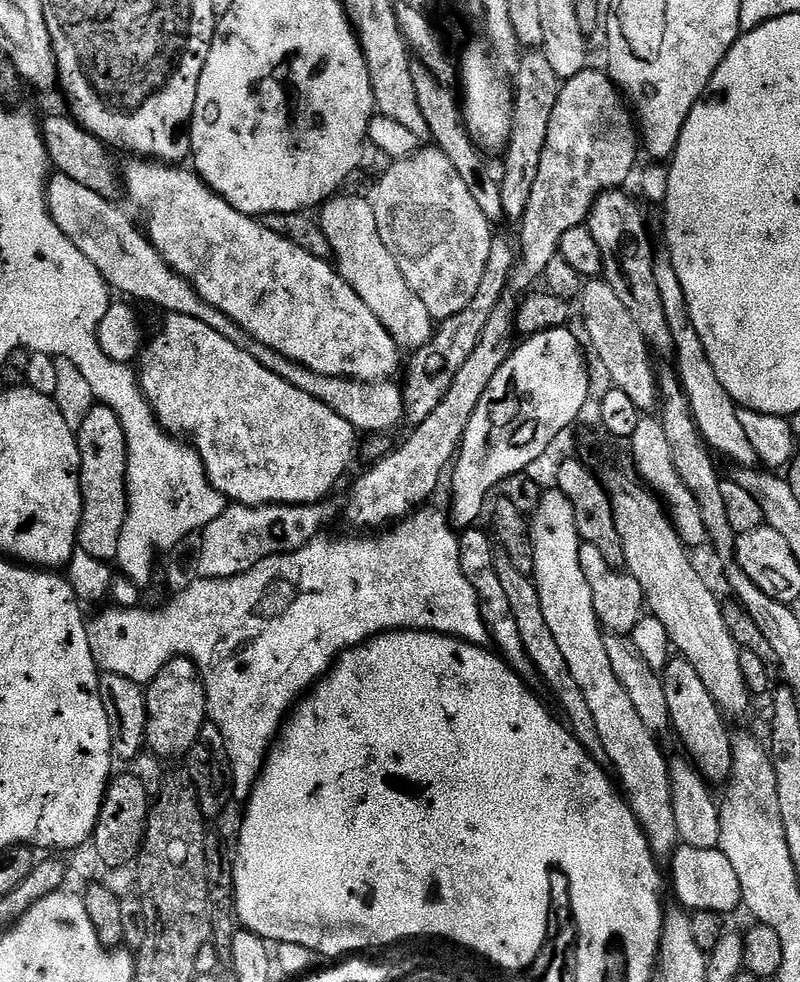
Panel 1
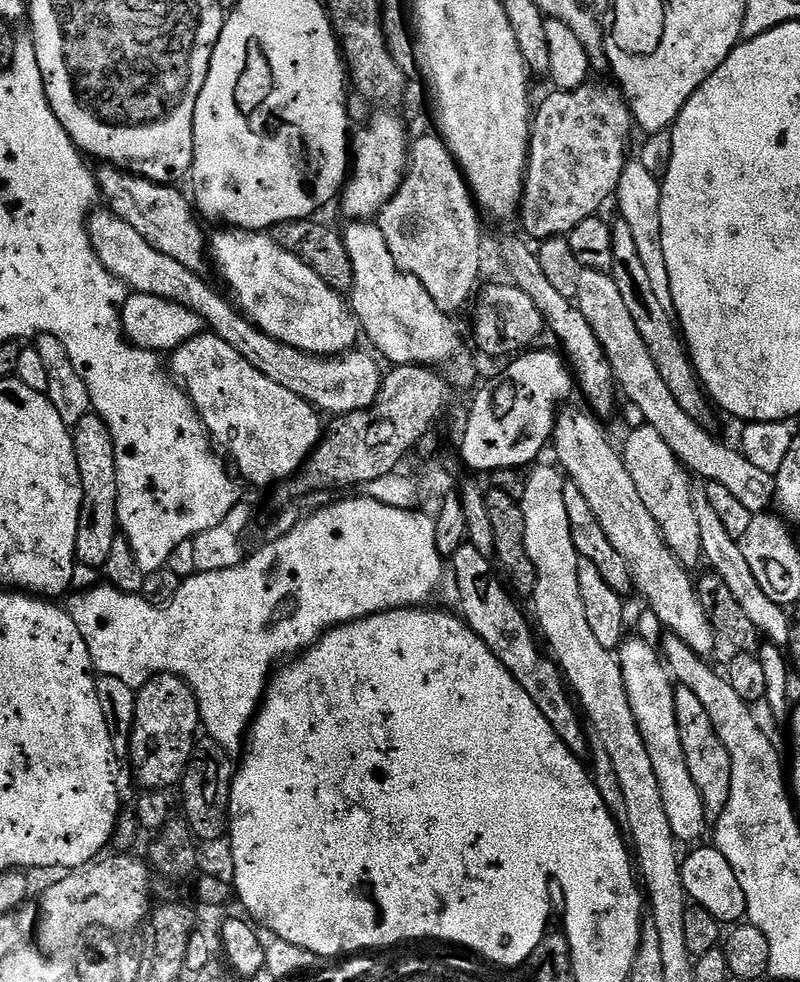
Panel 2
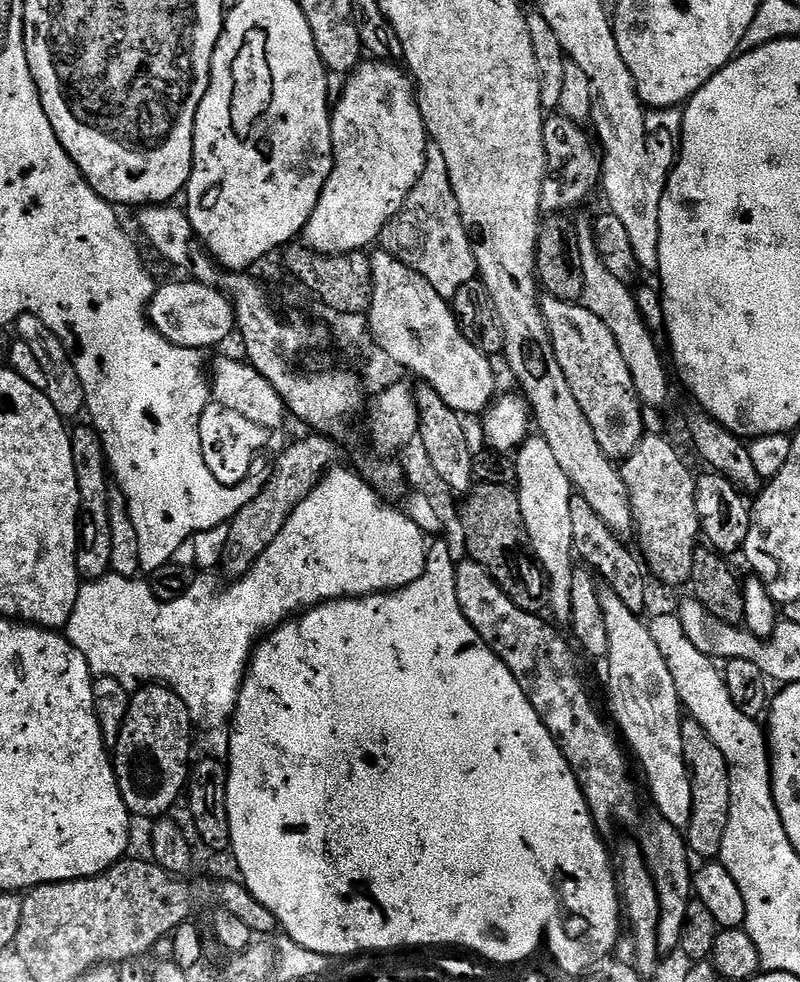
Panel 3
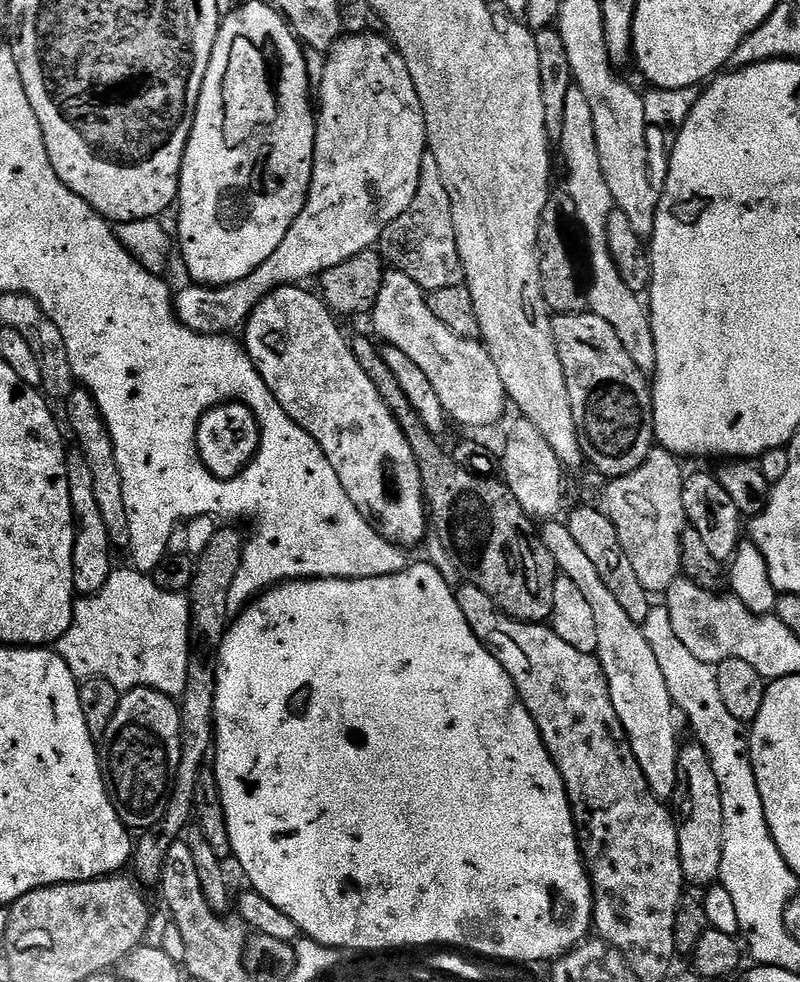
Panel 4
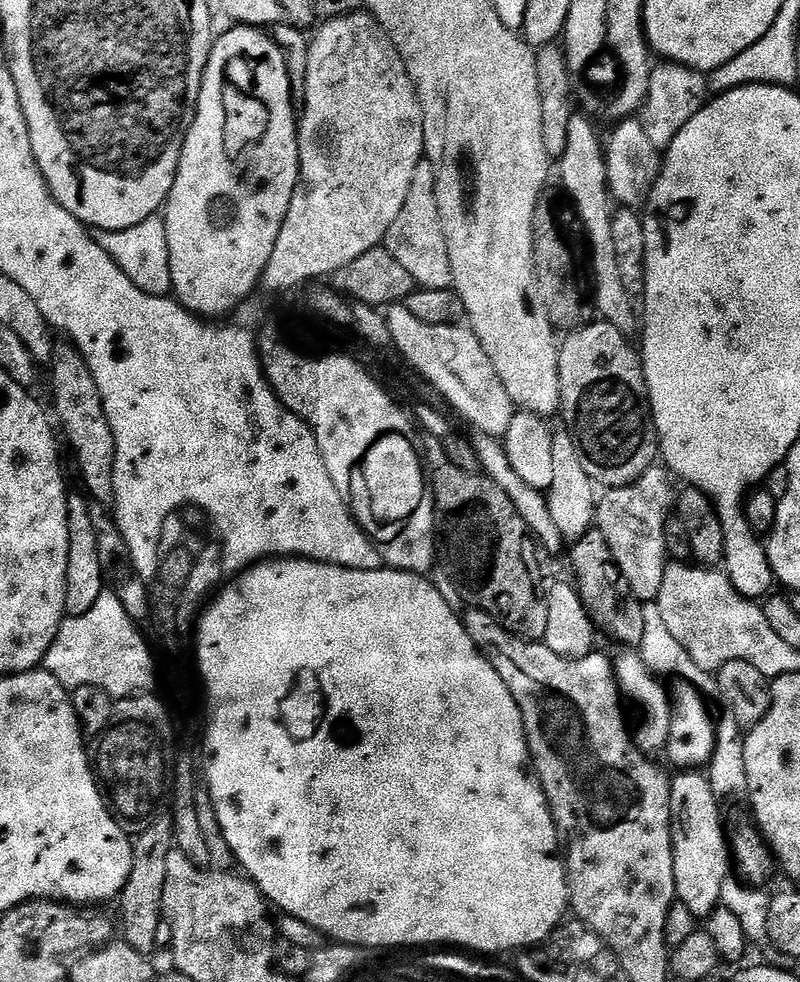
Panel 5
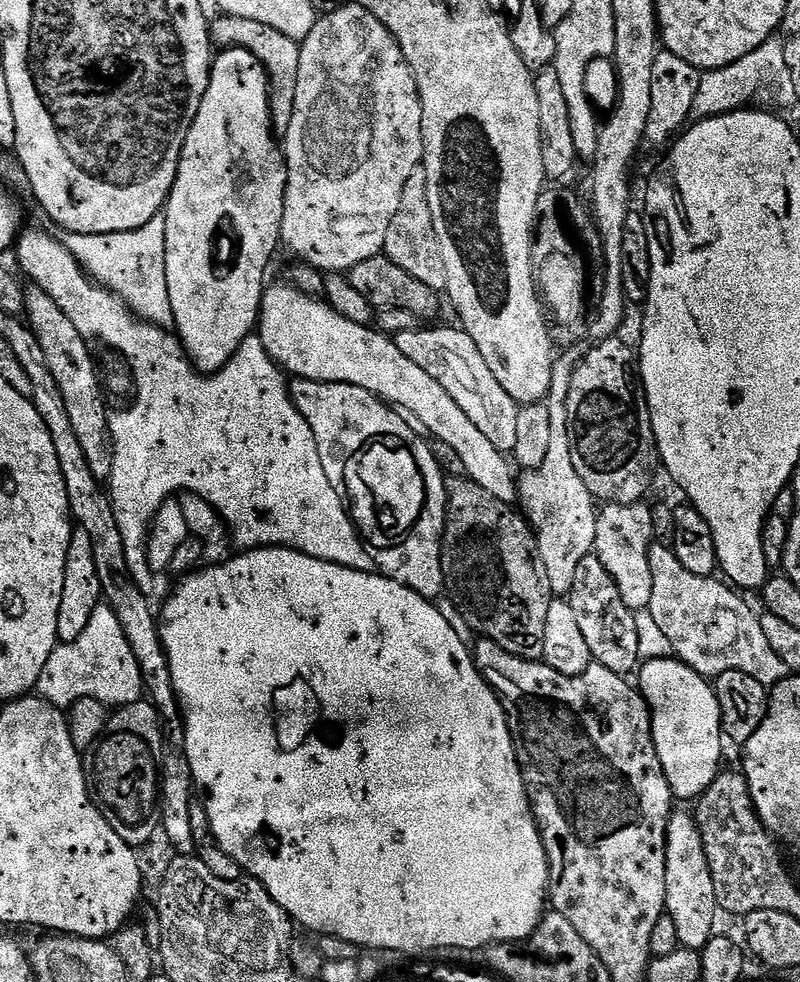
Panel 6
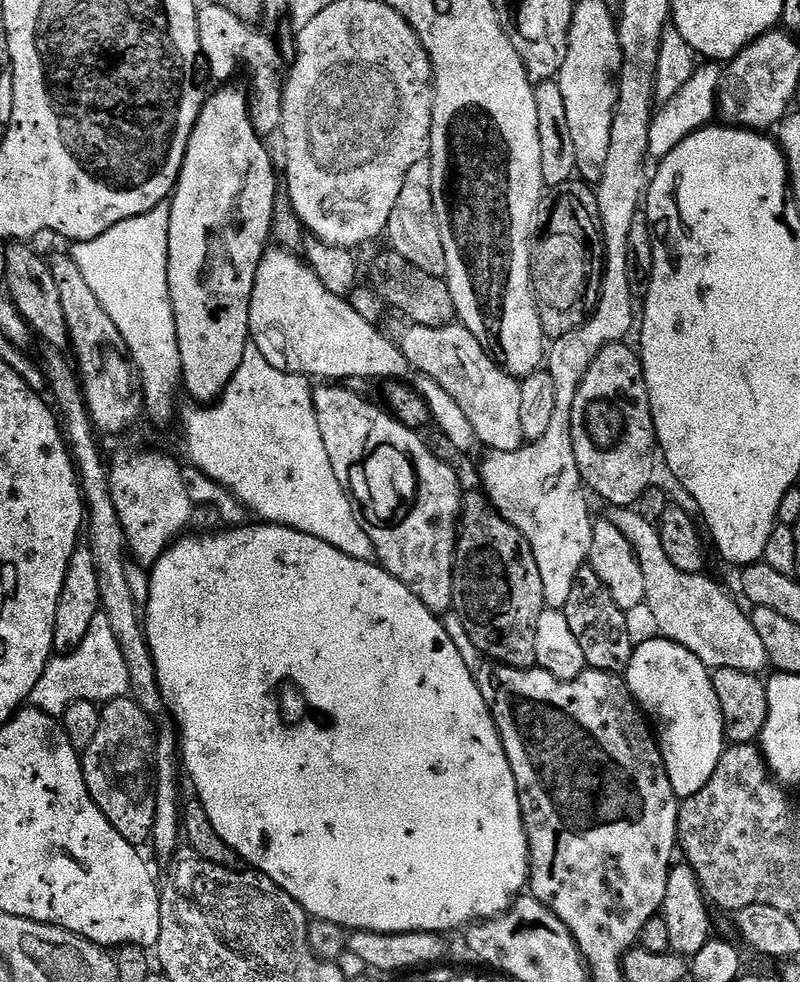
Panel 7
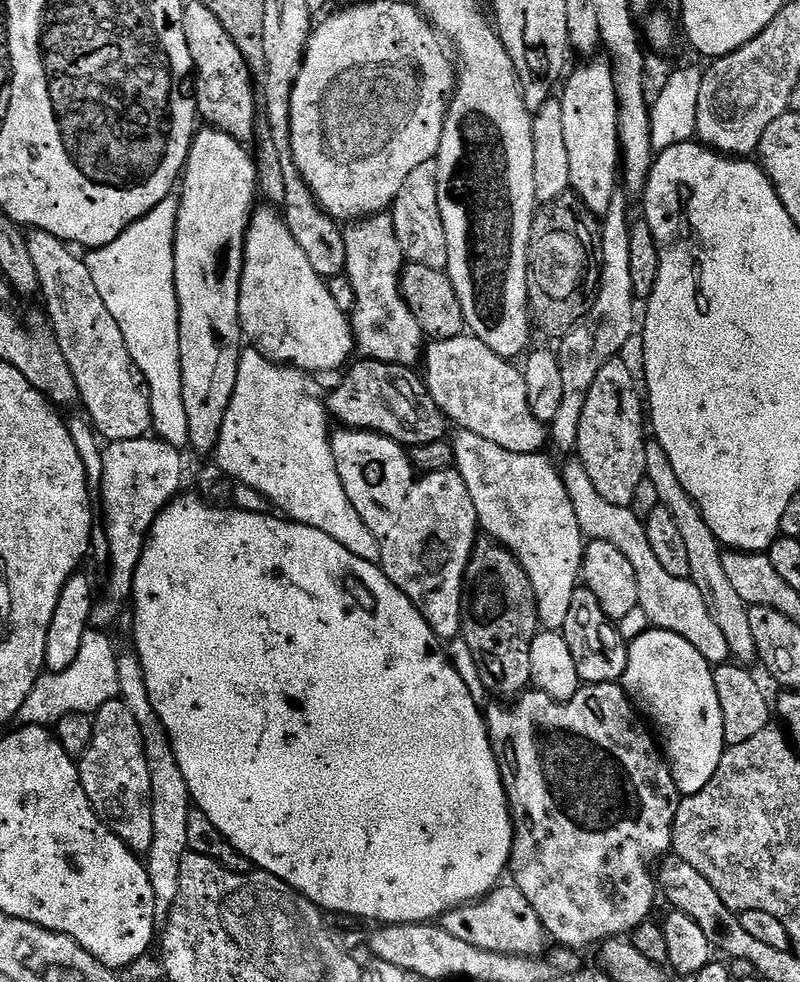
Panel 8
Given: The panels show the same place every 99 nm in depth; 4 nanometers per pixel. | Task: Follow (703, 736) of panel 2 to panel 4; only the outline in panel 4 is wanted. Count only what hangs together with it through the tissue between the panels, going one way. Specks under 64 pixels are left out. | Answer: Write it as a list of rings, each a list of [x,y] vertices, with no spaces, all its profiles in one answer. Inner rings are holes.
[[[695,742],[683,743],[679,752],[680,770],[684,783],[684,791],[688,796],[688,812],[686,818],[679,823],[679,860],[685,881],[689,885],[713,885],[718,879],[724,845],[725,819],[722,813],[722,796],[718,787],[718,778],[714,775],[712,760],[705,748]]]

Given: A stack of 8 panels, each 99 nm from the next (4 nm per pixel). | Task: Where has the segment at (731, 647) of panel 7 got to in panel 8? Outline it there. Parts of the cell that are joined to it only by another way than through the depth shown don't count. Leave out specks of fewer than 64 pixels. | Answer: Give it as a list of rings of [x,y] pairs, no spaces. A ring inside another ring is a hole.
[[[572,458],[562,476],[566,481],[570,502],[574,506],[574,514],[578,514],[578,526],[589,541],[605,540],[610,546],[616,546],[626,554],[626,558],[634,566],[636,580],[640,584],[640,603],[638,607],[645,611],[649,621],[657,628],[665,628],[690,642],[706,658],[709,664],[719,666],[729,663],[730,655],[726,638],[715,625],[711,611],[707,608],[704,596],[698,586],[690,579],[674,578],[666,574],[662,562],[650,550],[650,538],[644,529],[644,520],[632,513],[631,507],[623,508],[614,502],[606,502],[598,490],[594,490],[594,482],[586,474],[579,459]]]

